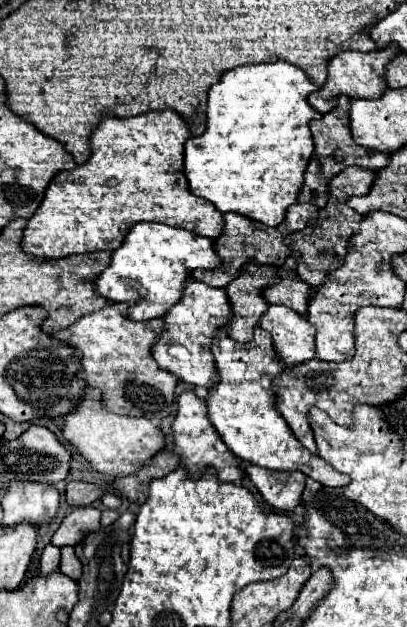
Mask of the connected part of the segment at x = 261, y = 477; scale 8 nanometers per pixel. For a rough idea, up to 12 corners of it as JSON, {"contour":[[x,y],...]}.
{"contour":[[246,466],[246,476],[276,510],[294,510],[302,472]]}

